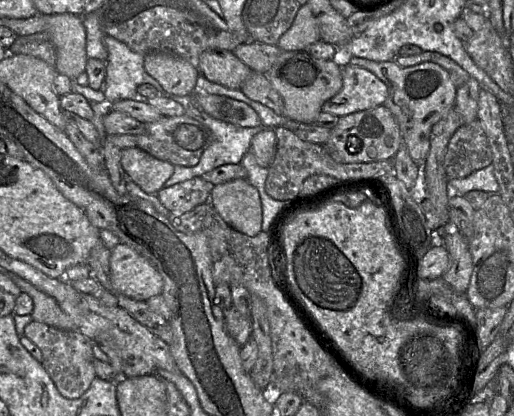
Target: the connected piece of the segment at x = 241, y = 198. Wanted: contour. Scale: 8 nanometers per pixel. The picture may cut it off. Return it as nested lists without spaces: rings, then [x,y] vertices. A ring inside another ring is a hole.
[[[247,178],[214,185],[211,204],[222,219],[236,231],[248,236],[255,236],[262,231],[260,195]]]

